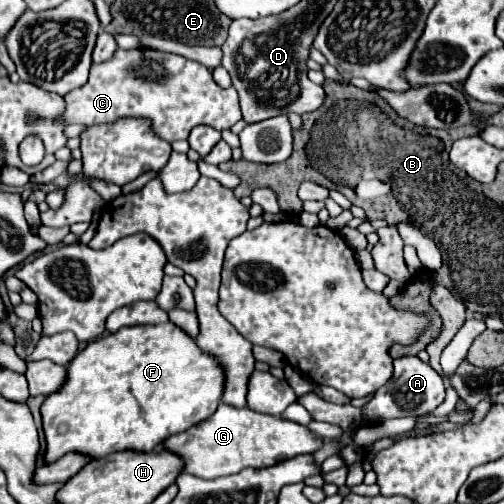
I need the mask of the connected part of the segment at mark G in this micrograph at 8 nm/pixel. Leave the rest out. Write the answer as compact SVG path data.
M220 402L216 412L204 422L192 426L186 432L172 434L162 442L162 448L174 452L182 458L182 472L198 478L218 478L236 474L242 468L266 468L280 460L316 452L322 446L322 440L308 432L306 426L280 416L260 414L250 408L234 408Z

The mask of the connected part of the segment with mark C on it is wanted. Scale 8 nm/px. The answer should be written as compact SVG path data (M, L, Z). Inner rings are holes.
M152 48L146 50L118 50L112 60L104 64L92 64L90 78L82 88L76 88L64 96L66 100L66 112L64 122L66 124L84 124L84 126L98 126L98 124L114 124L122 118L146 118L152 122L152 130L156 136L160 136L166 142L184 140L188 132L196 124L208 124L216 130L224 130L234 126L240 118L240 102L236 88L220 88L210 70L198 62L192 62L178 54L166 54Z

